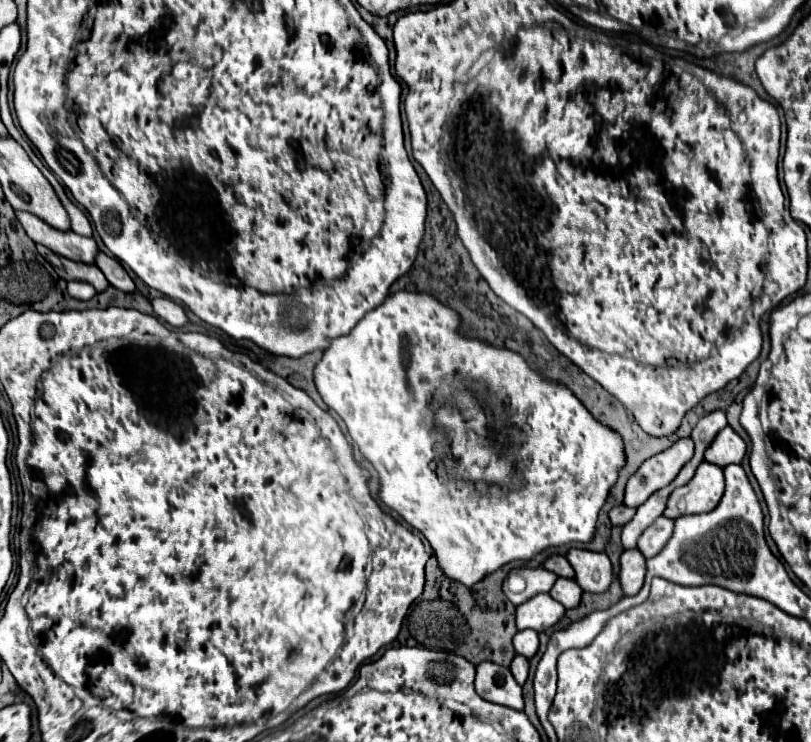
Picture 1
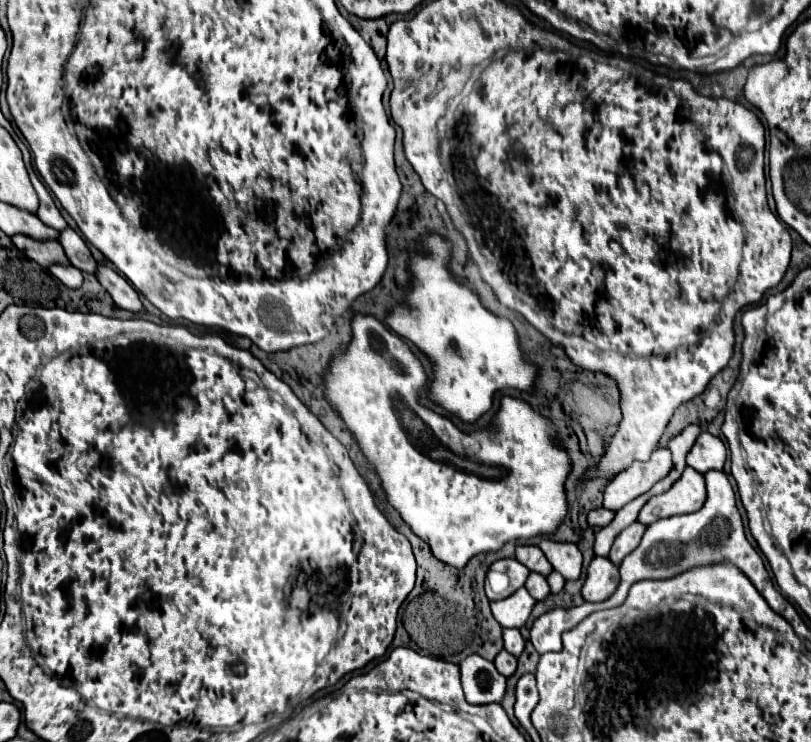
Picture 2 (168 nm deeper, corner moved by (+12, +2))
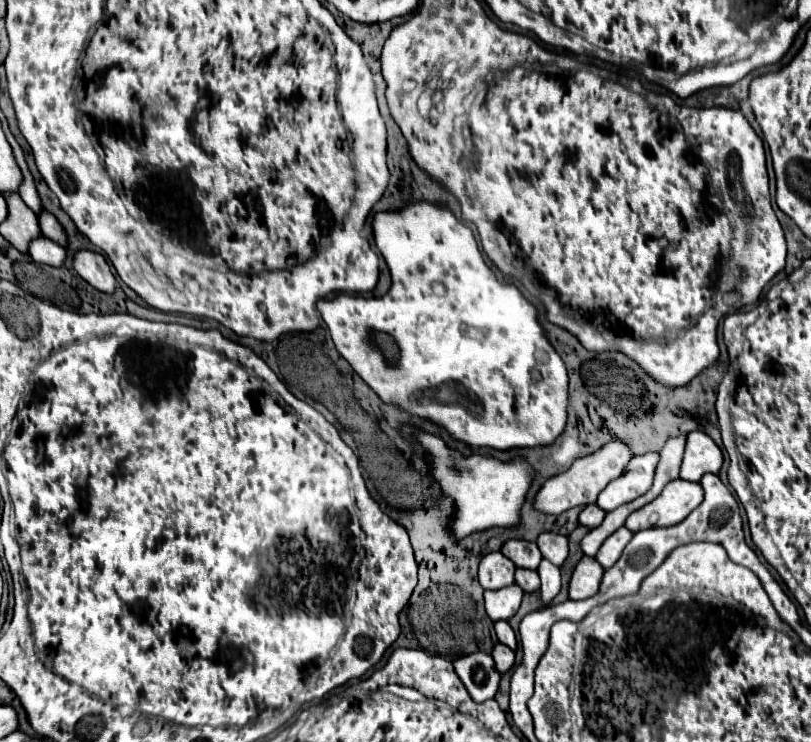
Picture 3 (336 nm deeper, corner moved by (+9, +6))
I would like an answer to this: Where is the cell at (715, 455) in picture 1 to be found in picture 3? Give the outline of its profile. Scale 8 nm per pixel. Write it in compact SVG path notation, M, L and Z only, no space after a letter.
M691 431L687 435L685 455L681 463L681 479L699 481L705 473L719 473L723 465L723 453L719 445L703 431Z

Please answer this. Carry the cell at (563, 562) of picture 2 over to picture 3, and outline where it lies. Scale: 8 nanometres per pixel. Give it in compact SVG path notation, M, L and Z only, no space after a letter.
M541 533L537 539L537 545L545 559L549 559L553 565L561 567L567 561L569 555L569 541L565 535L557 533Z

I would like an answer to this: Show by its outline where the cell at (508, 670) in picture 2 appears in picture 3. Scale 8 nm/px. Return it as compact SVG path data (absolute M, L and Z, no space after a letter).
M501 643L495 645L491 657L495 659L495 667L497 667L499 673L509 671L513 667L513 663L515 663L515 651L511 651L509 647L503 647Z

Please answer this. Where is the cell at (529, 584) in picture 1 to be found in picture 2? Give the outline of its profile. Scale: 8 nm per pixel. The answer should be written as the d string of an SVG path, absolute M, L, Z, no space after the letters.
M516 559L494 561L486 574L486 597L490 601L506 599L516 589L524 587L524 579L528 577L528 573L530 571Z

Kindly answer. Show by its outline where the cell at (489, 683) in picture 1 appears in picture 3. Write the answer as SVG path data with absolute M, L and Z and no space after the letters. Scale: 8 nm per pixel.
M471 653L471 655L459 657L457 661L453 661L453 667L455 667L455 673L461 677L461 681L465 683L473 701L483 703L495 697L501 675L495 669L493 657L489 653Z

